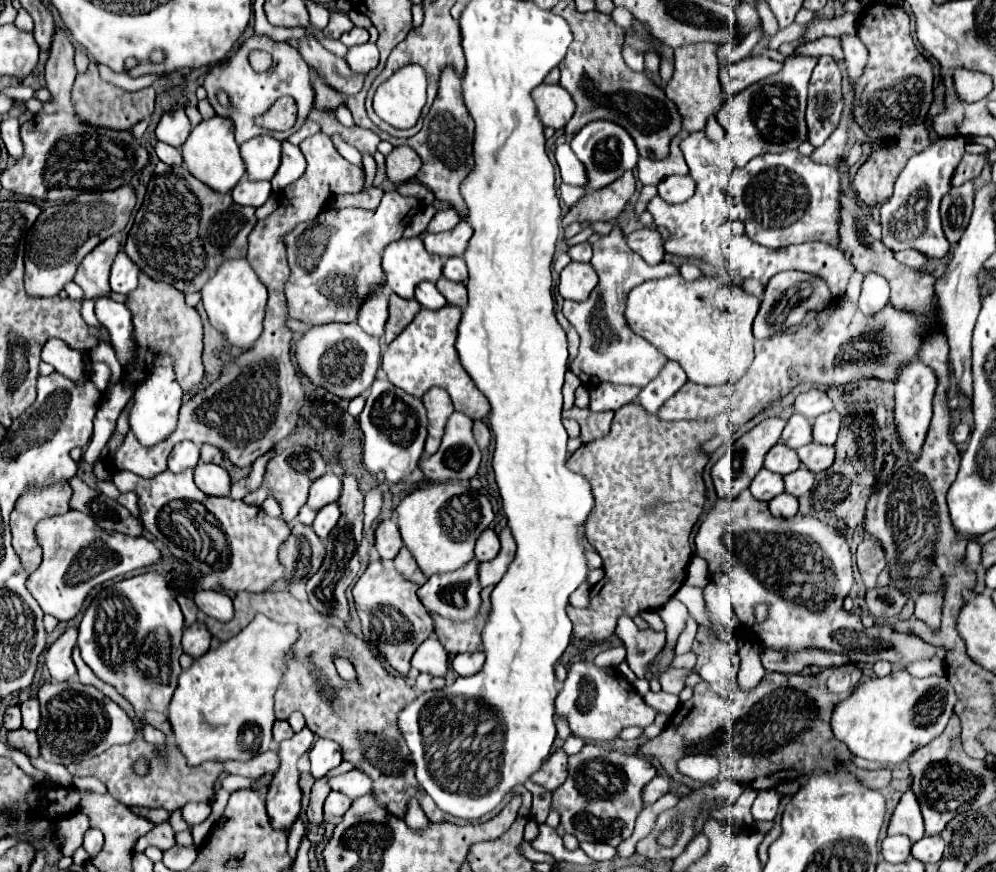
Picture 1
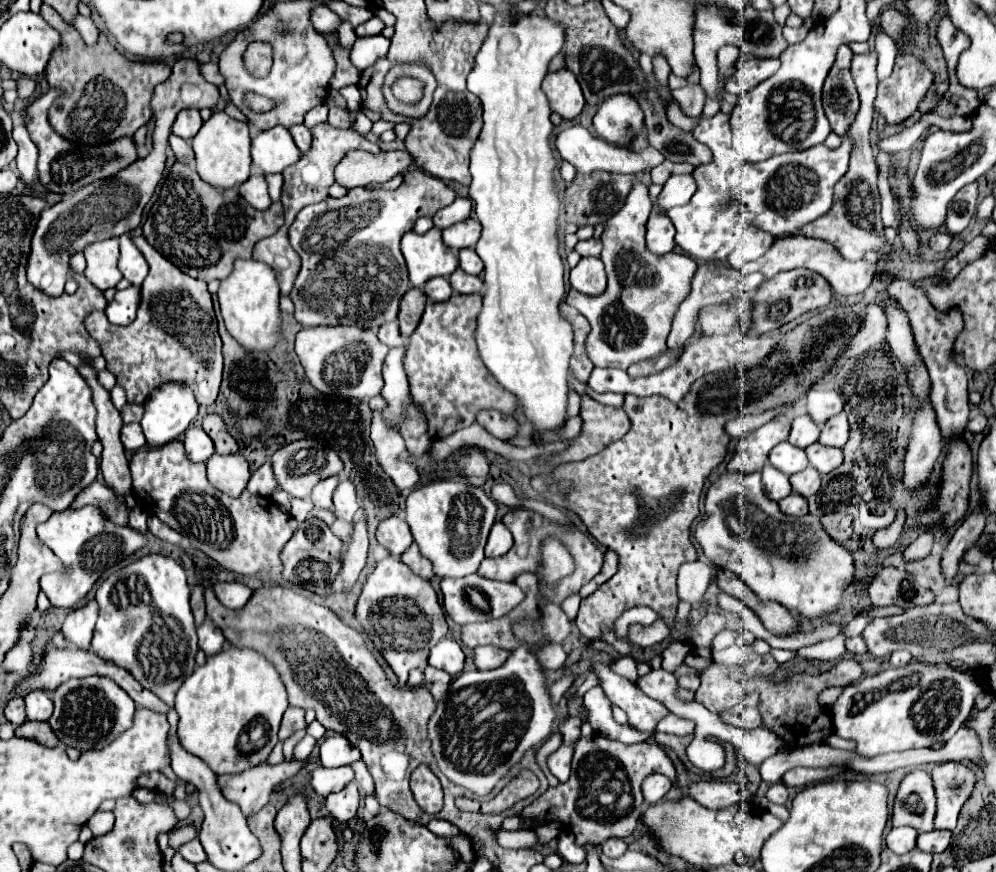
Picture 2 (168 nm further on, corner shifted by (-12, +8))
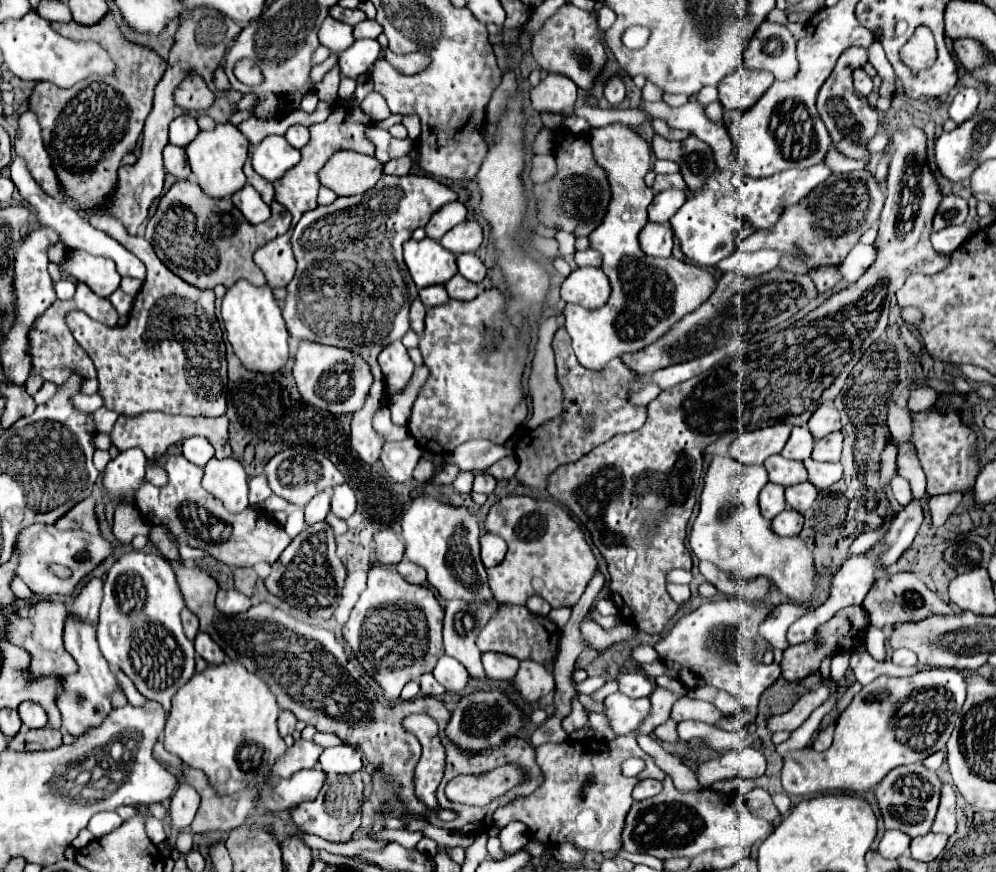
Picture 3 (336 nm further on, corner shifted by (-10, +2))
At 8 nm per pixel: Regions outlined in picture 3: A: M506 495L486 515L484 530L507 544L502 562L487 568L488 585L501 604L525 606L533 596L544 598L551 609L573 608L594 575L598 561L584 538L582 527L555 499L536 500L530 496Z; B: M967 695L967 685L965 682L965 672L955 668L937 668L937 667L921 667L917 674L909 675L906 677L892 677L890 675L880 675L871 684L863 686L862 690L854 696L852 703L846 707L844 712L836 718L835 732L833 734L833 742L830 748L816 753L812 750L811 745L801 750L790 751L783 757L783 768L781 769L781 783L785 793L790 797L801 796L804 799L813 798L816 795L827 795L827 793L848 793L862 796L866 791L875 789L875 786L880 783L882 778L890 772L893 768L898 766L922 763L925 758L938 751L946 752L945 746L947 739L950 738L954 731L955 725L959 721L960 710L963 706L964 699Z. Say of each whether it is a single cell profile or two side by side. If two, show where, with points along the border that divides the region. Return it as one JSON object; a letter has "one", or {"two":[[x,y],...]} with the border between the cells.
{"A":"one","B":"one"}

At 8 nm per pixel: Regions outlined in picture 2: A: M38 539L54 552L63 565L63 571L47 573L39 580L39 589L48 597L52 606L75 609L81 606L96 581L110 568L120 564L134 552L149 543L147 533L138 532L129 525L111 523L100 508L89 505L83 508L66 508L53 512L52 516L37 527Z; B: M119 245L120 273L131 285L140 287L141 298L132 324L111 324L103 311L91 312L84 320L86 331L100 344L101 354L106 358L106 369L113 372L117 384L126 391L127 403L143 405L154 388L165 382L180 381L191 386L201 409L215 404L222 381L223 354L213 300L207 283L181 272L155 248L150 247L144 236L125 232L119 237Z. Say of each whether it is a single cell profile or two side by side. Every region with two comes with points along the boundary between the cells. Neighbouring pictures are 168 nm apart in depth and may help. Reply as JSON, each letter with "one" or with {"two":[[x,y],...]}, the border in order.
{"A":"one","B":{"two":[[132,235],[133,244],[148,265],[148,271],[140,287]]}}

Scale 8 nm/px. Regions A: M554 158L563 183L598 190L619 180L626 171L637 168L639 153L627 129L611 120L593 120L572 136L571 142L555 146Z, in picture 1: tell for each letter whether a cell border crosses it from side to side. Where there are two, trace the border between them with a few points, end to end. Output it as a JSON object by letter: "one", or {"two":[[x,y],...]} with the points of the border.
{"A":{"two":[[569,142],[573,153],[584,167],[584,172],[587,176],[586,187]]}}

